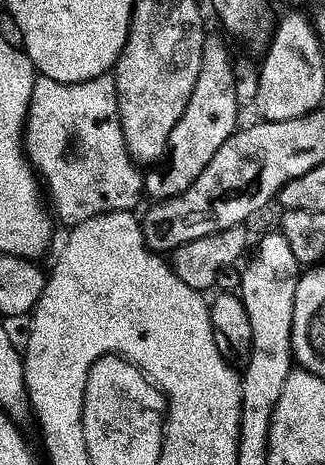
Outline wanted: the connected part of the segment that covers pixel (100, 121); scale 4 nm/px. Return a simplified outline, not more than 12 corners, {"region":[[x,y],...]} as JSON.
{"region":[[114,74],[36,78],[25,154],[68,228],[135,211]]}

